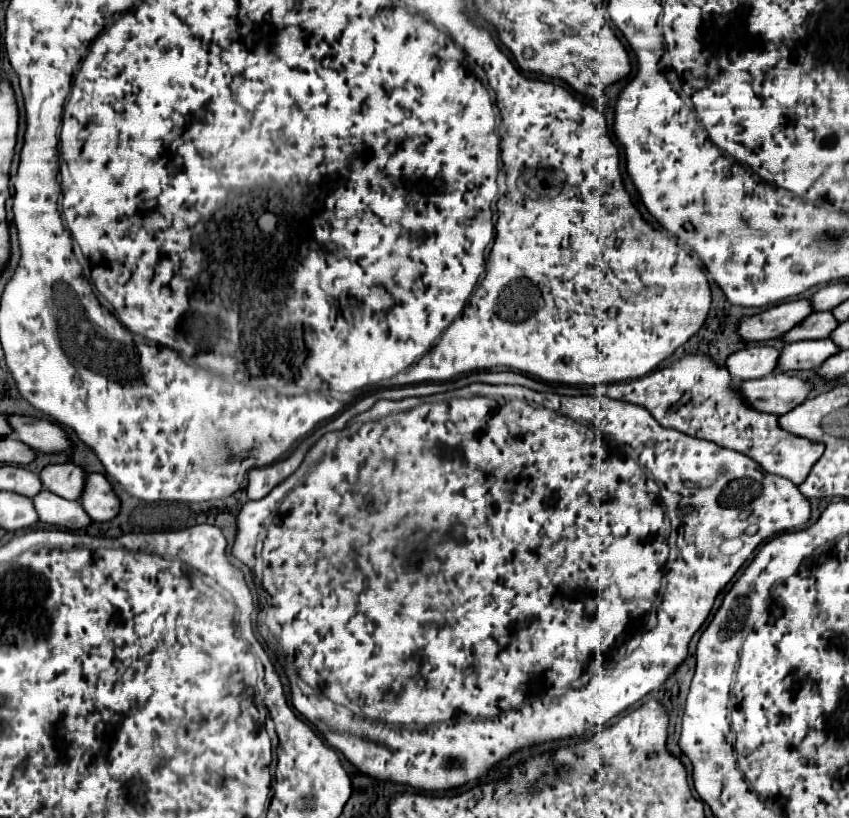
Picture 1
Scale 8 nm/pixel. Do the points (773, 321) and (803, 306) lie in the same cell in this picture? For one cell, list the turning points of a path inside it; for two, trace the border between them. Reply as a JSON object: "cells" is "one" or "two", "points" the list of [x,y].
{"cells":"one","points":[[773,317]]}

